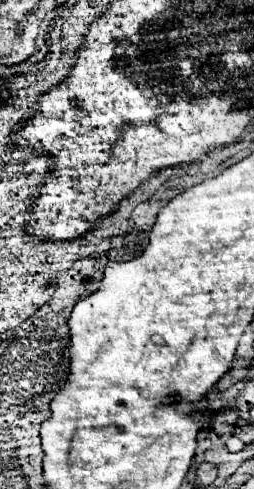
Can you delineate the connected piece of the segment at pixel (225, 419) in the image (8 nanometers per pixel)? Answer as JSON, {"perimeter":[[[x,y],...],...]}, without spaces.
{"perimeter":[[[219,410],[215,416],[213,416],[213,432],[223,436],[223,434],[231,434],[235,422],[237,422],[237,414],[233,410]]]}

